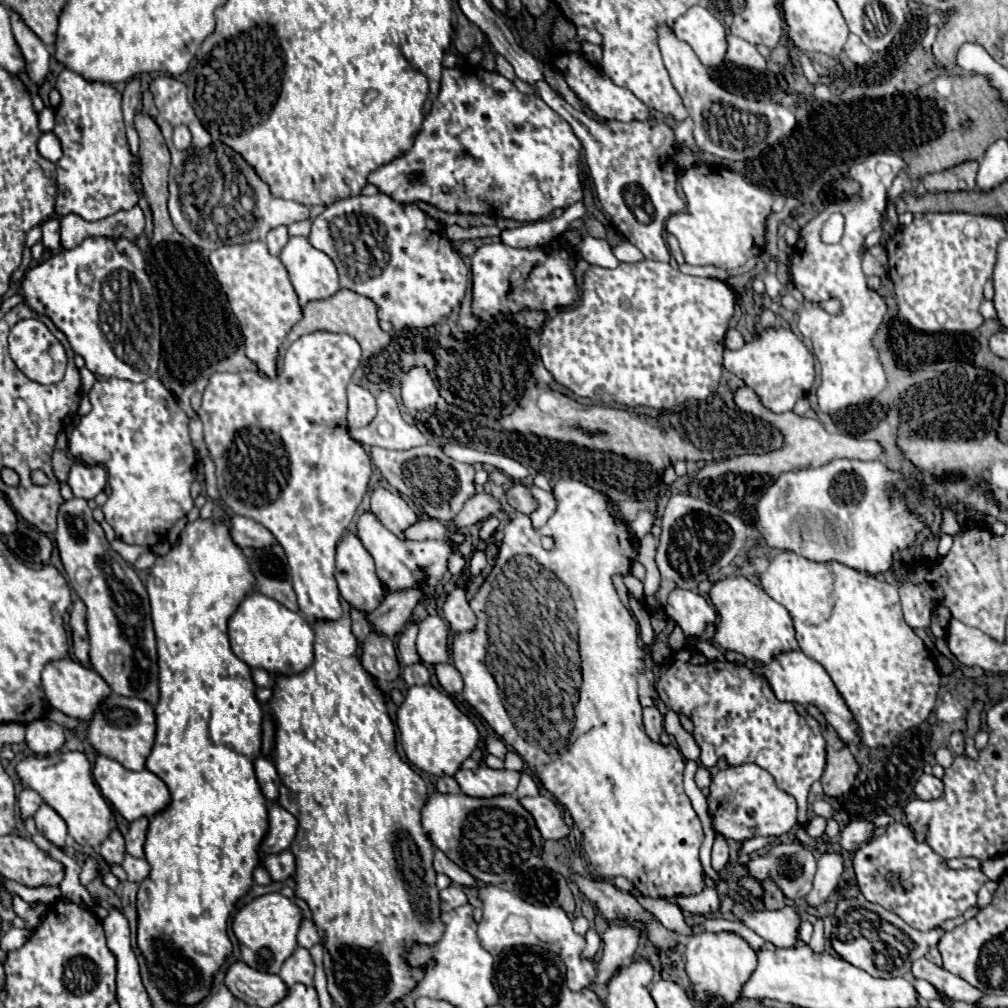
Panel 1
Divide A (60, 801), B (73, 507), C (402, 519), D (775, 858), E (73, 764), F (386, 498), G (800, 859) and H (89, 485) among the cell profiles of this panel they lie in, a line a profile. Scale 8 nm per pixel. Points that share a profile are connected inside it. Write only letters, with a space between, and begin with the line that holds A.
A E
B
C F
D G
H

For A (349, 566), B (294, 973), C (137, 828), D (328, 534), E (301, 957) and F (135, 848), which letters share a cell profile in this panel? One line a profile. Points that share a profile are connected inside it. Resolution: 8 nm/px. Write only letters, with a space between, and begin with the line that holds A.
A
B E
C F
D

